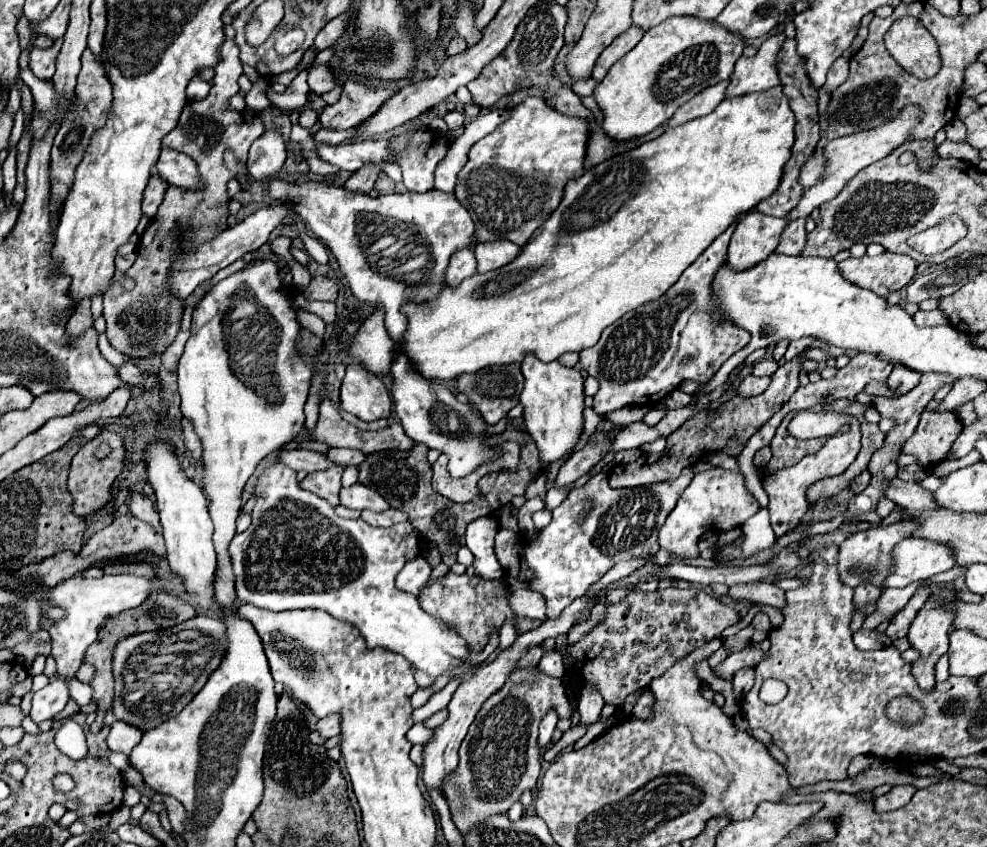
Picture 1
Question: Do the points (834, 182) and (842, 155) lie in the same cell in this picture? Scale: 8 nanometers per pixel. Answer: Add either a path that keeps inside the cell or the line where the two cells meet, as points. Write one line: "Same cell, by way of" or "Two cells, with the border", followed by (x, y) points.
Same cell, by way of (845, 170)

